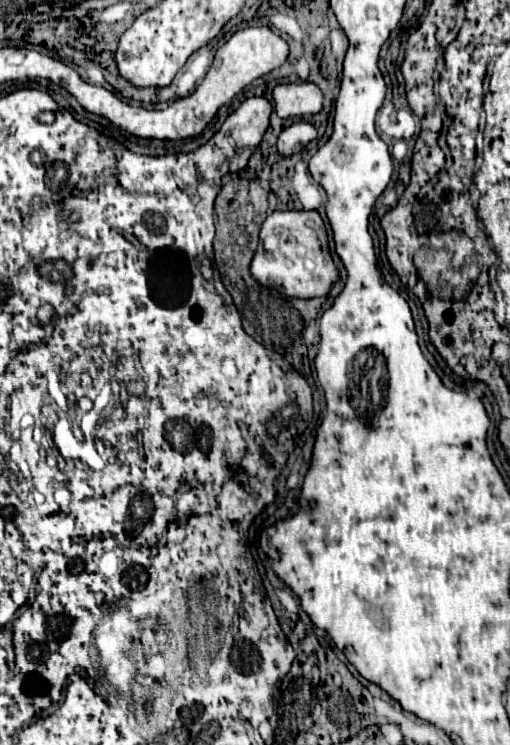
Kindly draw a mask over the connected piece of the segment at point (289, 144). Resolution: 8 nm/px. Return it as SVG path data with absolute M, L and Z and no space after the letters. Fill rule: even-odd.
M295 121L293 125L281 131L277 139L277 151L281 157L291 157L313 139L317 139L317 129L307 121Z

